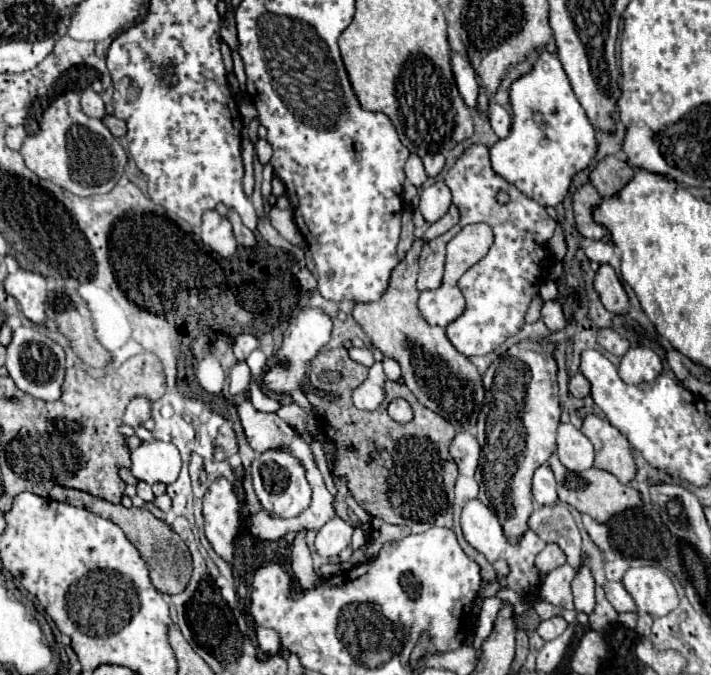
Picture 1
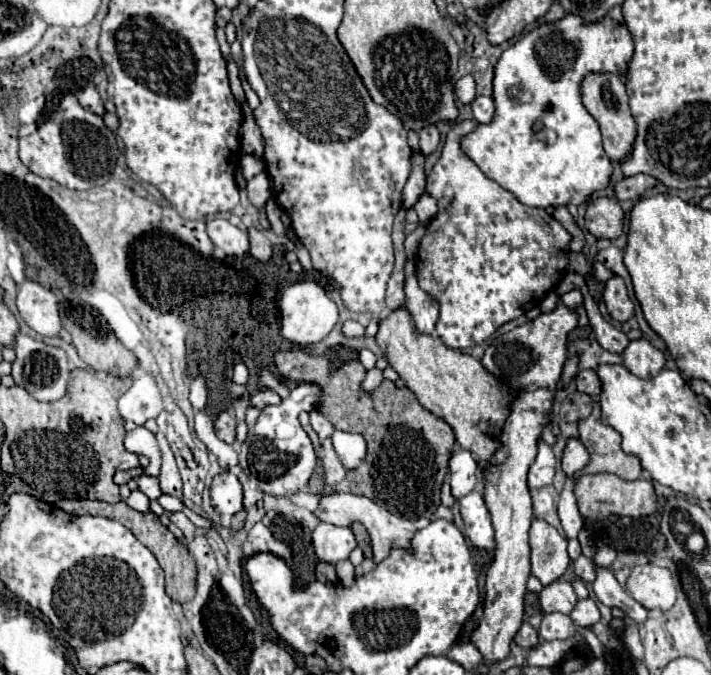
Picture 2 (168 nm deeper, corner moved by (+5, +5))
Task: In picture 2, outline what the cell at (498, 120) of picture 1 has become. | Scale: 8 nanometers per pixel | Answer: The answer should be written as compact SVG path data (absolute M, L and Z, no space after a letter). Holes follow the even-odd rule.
M475 97L471 103L471 109L477 123L489 123L495 113L495 103L491 97Z

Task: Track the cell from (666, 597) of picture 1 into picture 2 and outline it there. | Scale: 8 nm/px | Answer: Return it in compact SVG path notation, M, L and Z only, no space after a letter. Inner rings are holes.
M655 563L633 567L627 579L627 591L645 609L661 609L661 611L673 607L677 595L669 569L659 567Z

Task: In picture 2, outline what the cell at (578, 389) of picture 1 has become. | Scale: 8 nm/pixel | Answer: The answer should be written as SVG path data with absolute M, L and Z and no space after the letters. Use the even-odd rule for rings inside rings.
M595 369L579 371L575 377L575 383L577 383L577 391L583 391L583 393L591 395L593 399L597 399L601 395L601 379L595 373Z

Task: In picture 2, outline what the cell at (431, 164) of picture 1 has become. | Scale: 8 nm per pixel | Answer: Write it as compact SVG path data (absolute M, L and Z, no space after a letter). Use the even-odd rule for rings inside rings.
M427 125L419 131L419 147L425 155L429 155L431 151L435 151L439 145L439 131L435 125Z

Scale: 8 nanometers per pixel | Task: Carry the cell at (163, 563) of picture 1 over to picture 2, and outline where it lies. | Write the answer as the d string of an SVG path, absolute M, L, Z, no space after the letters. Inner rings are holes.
M61 499L61 501L57 501L57 507L63 509L65 513L71 513L71 515L99 515L99 517L107 517L107 519L115 519L115 521L123 523L157 557L157 561L159 561L159 565L161 565L161 569L165 571L165 577L167 577L167 595L173 601L177 601L177 603L187 603L189 599L193 599L195 589L197 589L197 567L195 567L195 561L193 561L187 545L179 543L175 539L175 535L167 527L161 525L157 515L133 511L125 501L109 505L109 503L103 503L103 501L89 501L89 499L83 499L83 501Z

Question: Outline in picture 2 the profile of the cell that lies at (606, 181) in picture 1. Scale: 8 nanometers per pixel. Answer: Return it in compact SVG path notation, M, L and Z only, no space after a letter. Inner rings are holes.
M633 175L633 177L625 177L623 181L619 181L615 185L615 195L619 201L637 201L647 189L655 187L657 185L657 179L653 179L651 175Z

